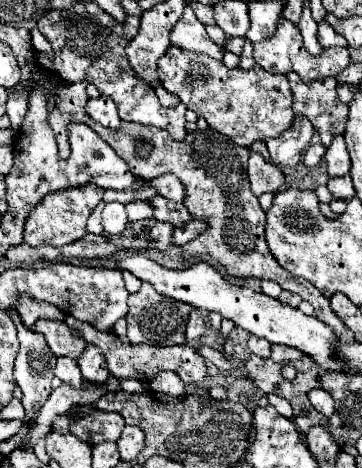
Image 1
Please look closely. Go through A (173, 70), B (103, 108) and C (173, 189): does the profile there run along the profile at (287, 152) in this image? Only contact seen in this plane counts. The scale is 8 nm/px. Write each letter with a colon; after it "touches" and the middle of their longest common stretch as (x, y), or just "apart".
A: touches (284, 131)
B: apart
C: apart

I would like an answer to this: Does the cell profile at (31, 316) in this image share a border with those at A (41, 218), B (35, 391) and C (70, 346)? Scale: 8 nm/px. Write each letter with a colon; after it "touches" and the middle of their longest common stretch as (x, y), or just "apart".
A: apart
B: touches (21, 318)
C: touches (47, 319)

